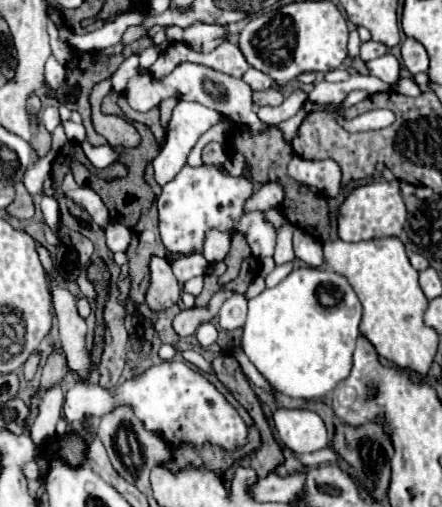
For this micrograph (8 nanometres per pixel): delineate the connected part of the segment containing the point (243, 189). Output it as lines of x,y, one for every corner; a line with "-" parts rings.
185,165
181,173
167,185
157,199
159,231
161,241
169,253
201,253
207,231
219,229
229,235
245,235
252,255
255,257
271,257
275,251
277,231
273,223
264,218
262,211
249,211
245,213
245,201
253,195
253,179
247,175
233,177
223,173
221,169
209,167
191,167

